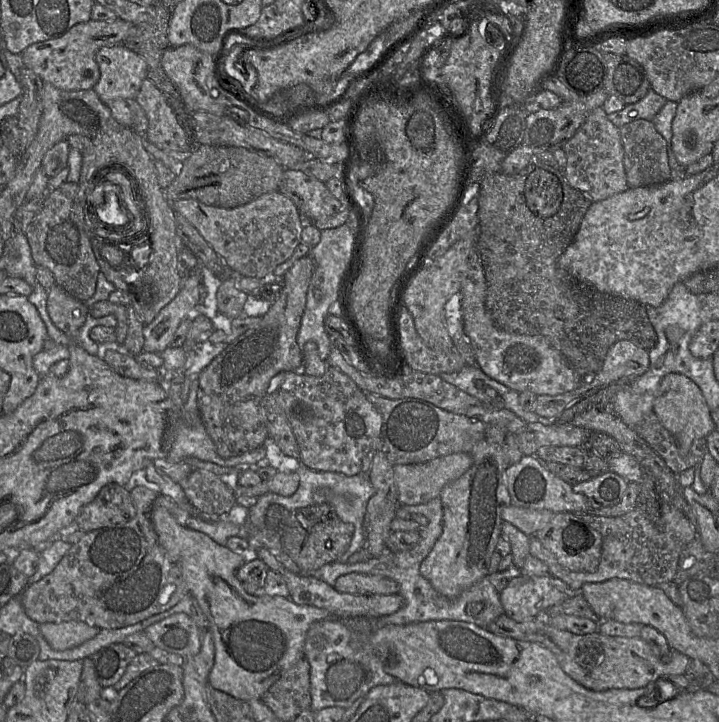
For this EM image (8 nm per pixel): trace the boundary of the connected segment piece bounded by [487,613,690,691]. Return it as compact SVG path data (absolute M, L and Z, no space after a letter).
M502 614L487 628L491 632L517 640L537 642L550 649L566 674L584 687L594 691L636 689L667 676L685 675L690 658L672 650L668 657L655 655L640 636L608 636L600 632L578 635L552 626L544 617L517 622Z

